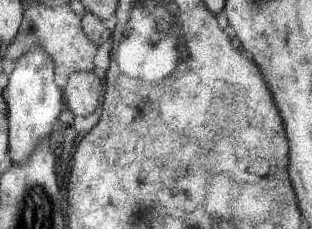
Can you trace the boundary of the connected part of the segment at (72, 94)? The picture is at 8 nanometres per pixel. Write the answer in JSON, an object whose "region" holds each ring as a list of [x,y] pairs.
{"region":[[[72,72],[65,86],[65,104],[75,116],[87,116],[99,106],[103,82],[93,72]]]}

